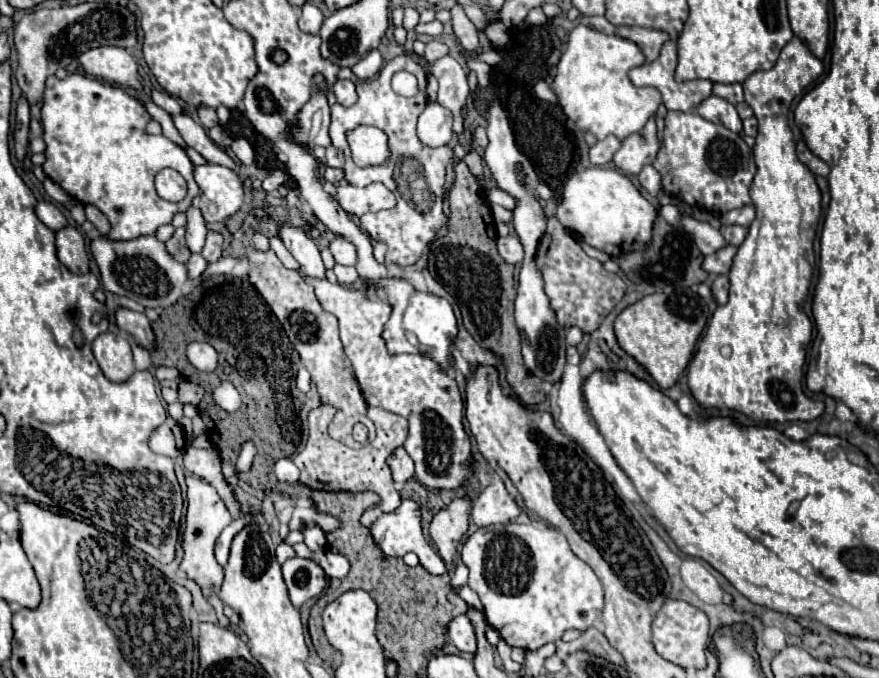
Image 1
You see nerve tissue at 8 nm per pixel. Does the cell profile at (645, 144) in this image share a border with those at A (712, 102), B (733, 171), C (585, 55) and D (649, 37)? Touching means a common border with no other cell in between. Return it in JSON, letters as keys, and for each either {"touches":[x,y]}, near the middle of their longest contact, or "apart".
{"A":"apart","B":{"touches":[656,154]},"C":{"touches":[639,129]},"D":"apart"}

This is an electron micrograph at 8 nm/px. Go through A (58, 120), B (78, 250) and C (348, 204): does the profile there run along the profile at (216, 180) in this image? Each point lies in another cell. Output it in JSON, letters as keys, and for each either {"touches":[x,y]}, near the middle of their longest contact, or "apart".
{"A":{"touches":[196,183]},"B":"apart","C":"apart"}

